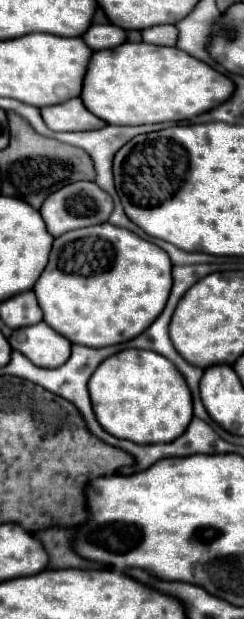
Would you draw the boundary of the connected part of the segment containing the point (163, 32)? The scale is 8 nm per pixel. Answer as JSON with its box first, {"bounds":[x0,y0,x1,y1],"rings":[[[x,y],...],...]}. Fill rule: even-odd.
{"bounds":[141,24,177,46],"rings":[[[173,24],[151,26],[147,30],[141,30],[141,36],[143,36],[143,42],[147,42],[147,44],[173,46],[173,42],[177,42],[177,28]]]}

